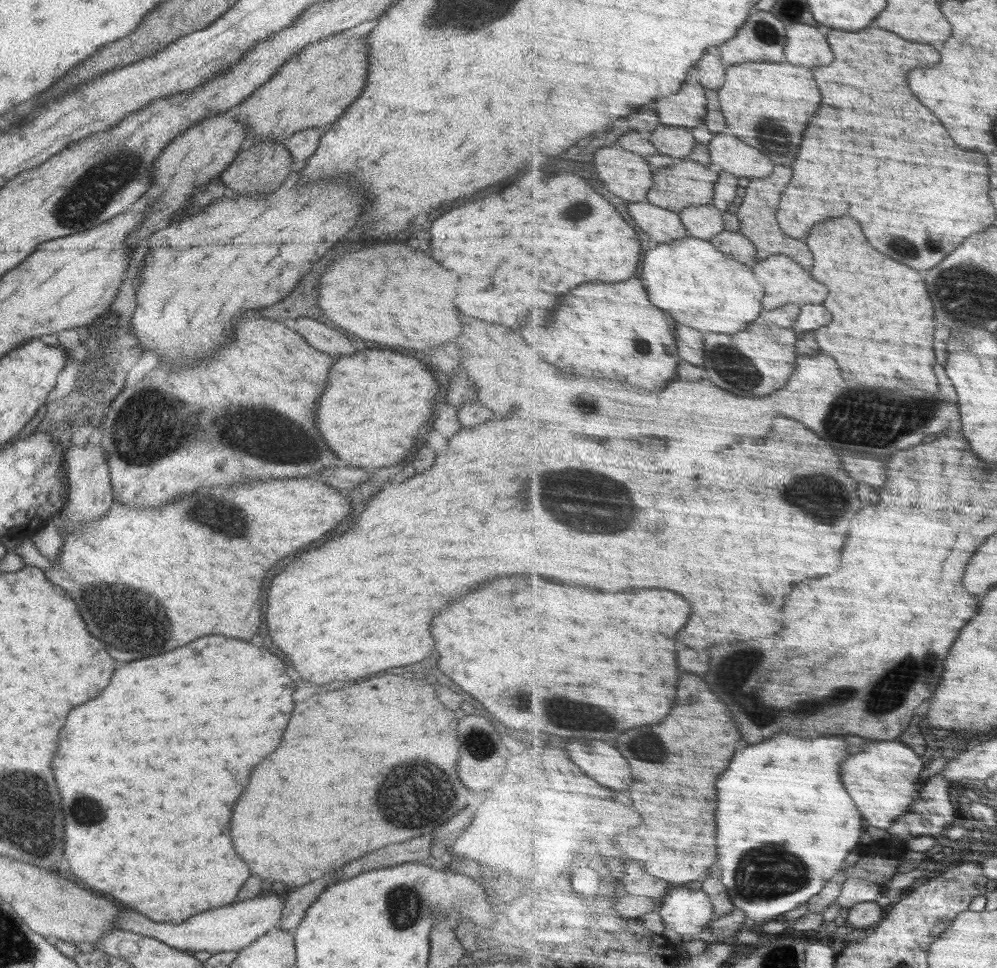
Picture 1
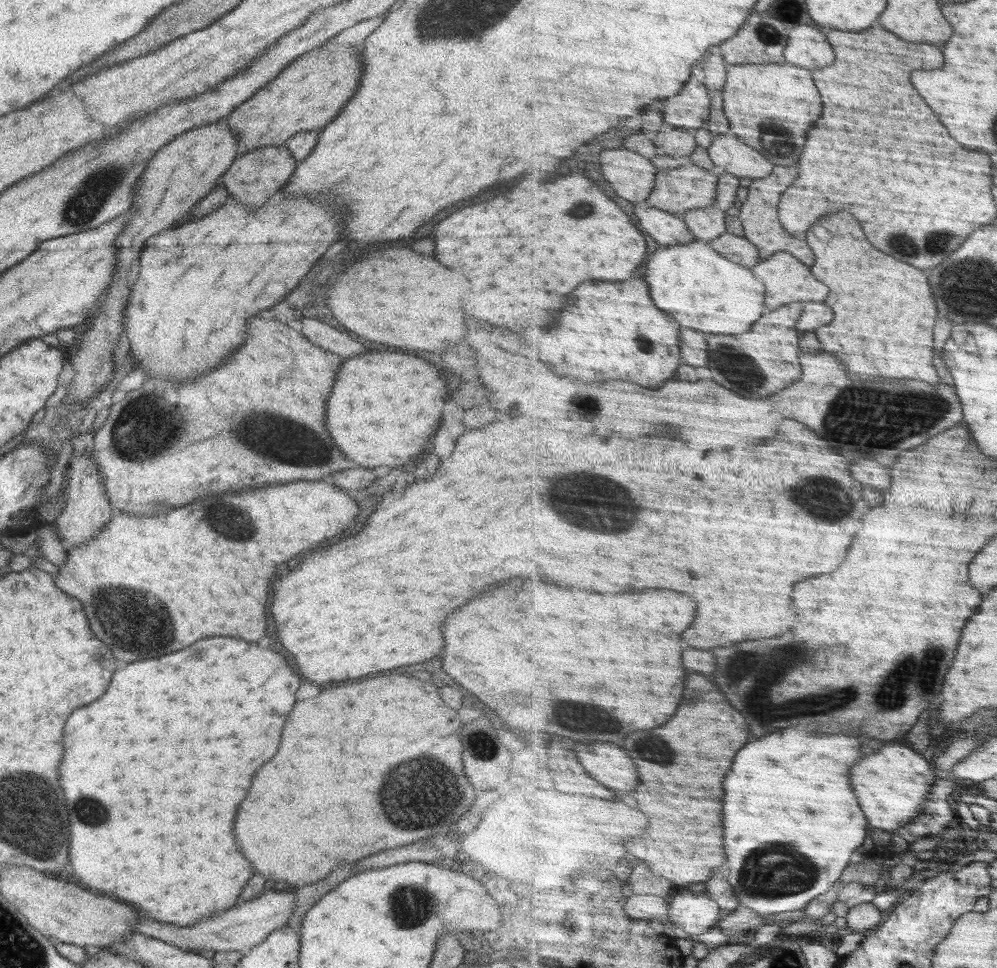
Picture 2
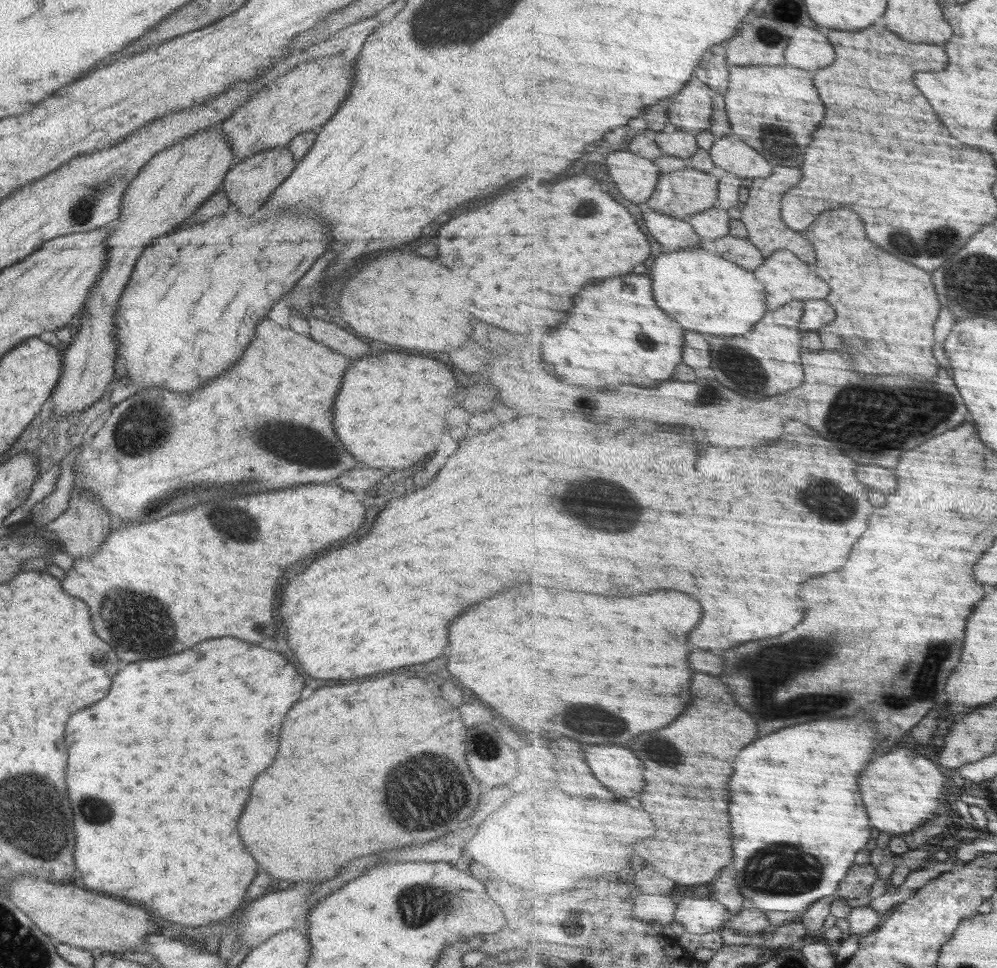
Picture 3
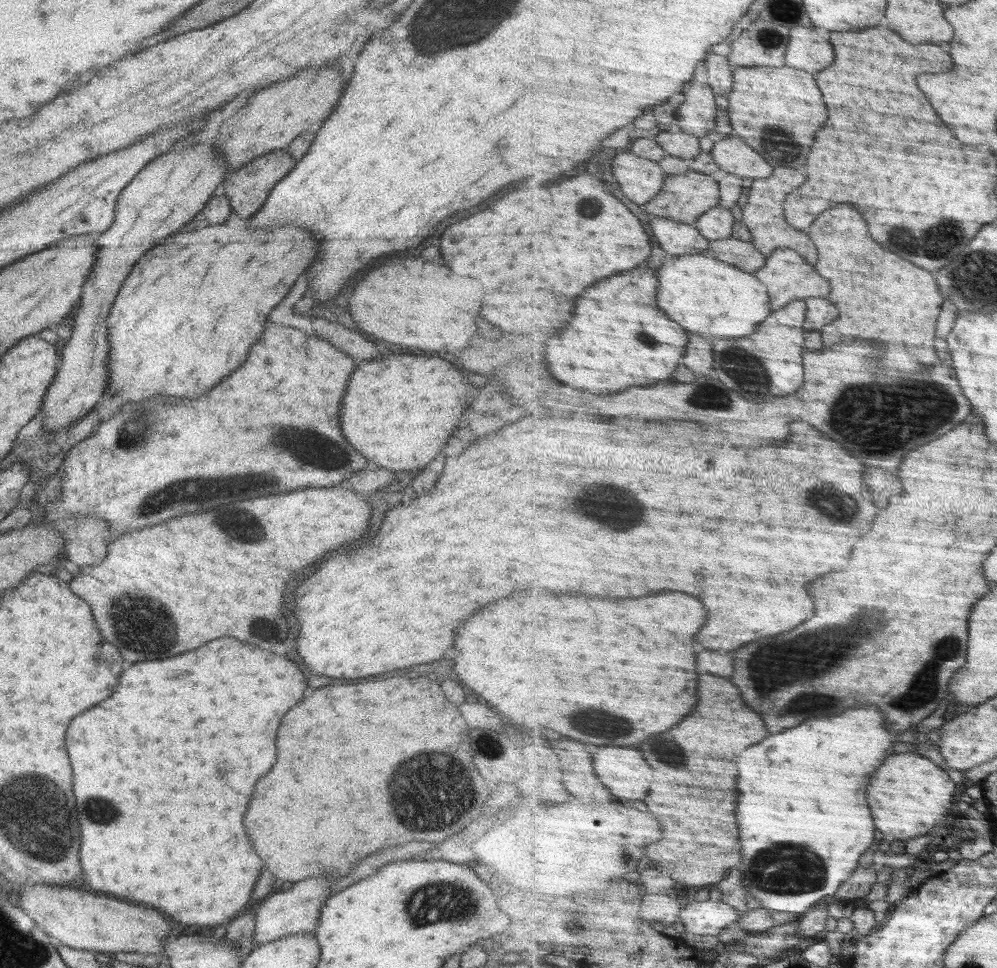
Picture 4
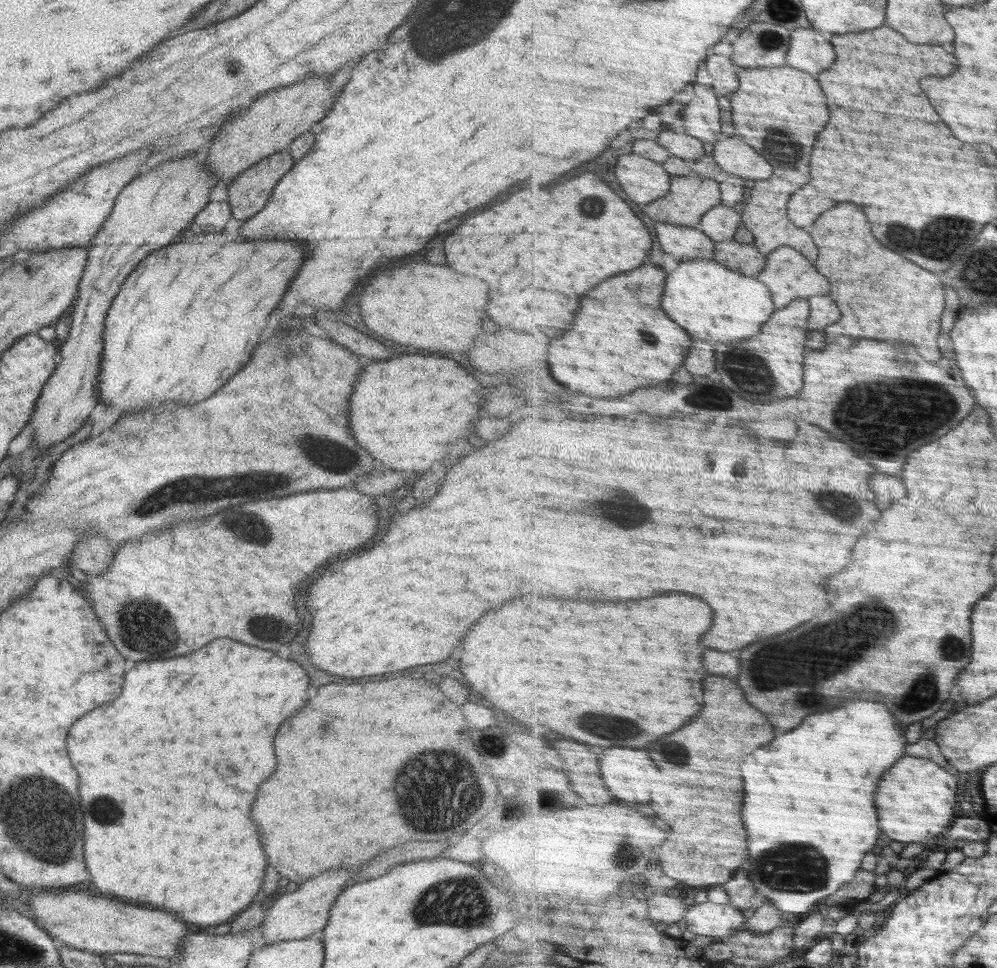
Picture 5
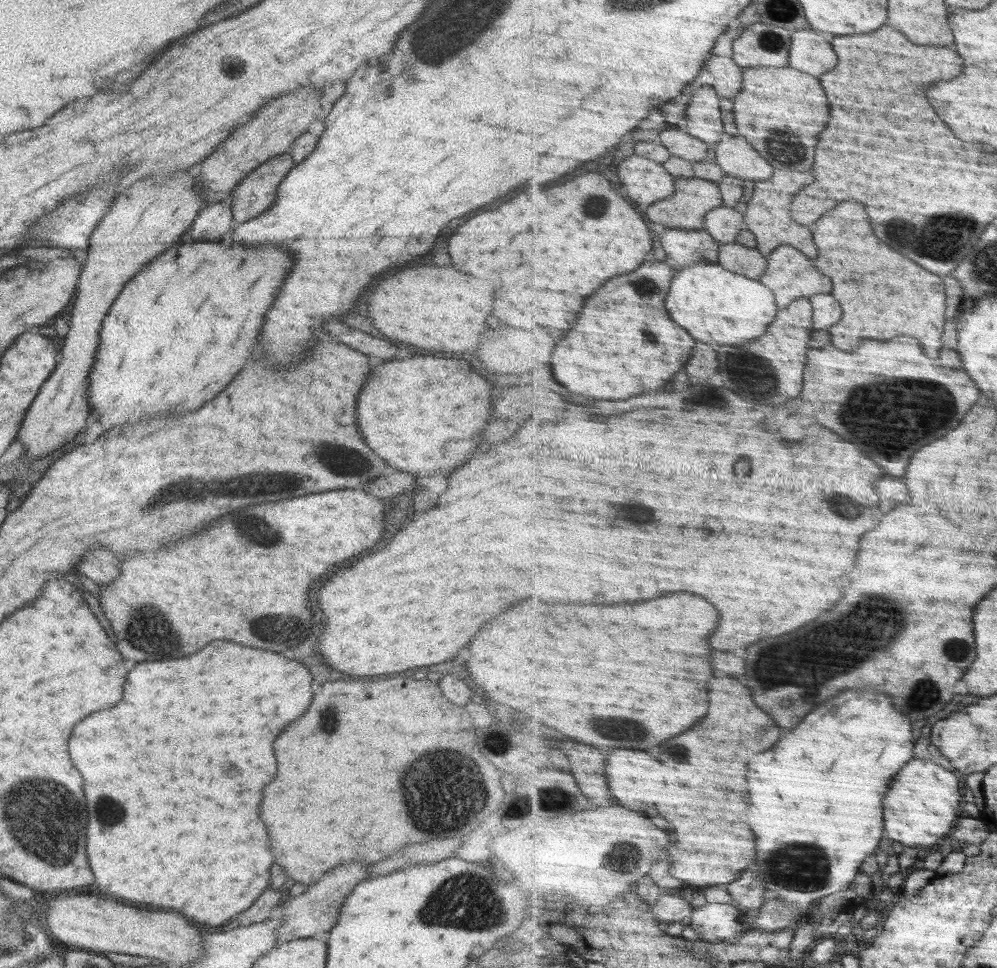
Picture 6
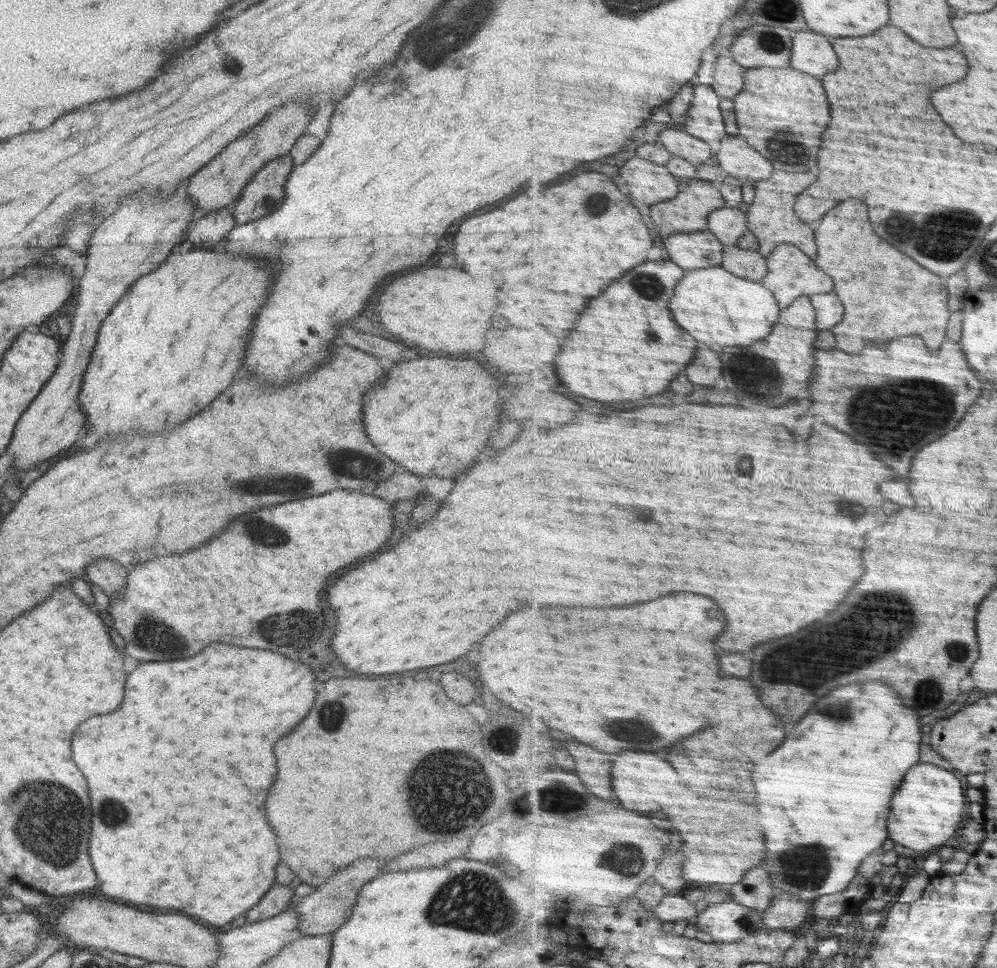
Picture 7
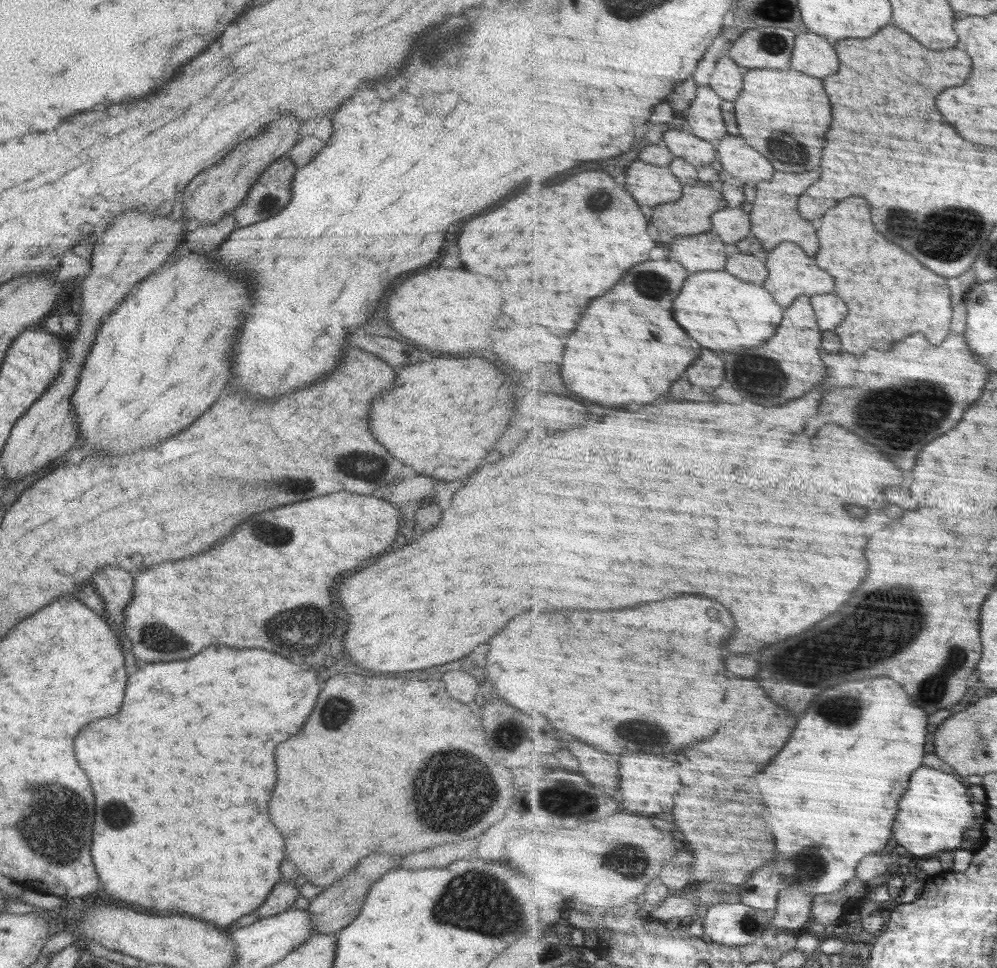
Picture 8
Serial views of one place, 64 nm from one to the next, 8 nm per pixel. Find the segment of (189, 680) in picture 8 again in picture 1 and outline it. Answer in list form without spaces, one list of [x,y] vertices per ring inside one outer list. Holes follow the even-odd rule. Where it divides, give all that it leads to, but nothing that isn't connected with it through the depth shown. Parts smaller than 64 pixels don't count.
[[[202,636],[192,644],[176,648],[172,652],[164,652],[160,656],[124,662],[114,670],[110,684],[94,698],[70,710],[64,728],[58,732],[58,750],[52,760],[52,774],[56,778],[60,796],[62,796],[62,814],[64,814],[64,856],[70,864],[72,874],[78,883],[85,888],[94,888],[104,894],[114,896],[136,912],[166,922],[180,922],[186,916],[216,908],[216,906],[231,905],[236,902],[236,896],[250,876],[248,866],[236,856],[230,842],[230,814],[236,798],[248,786],[248,776],[252,766],[264,760],[268,754],[276,750],[282,740],[282,732],[288,726],[290,712],[294,708],[292,702],[292,678],[286,676],[282,662],[270,652],[228,636]]]

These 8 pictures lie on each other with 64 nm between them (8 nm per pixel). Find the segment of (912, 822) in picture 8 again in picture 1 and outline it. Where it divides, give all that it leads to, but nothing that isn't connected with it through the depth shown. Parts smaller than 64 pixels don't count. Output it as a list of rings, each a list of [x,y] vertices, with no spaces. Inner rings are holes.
[[[901,740],[872,742],[867,744],[864,752],[850,756],[842,764],[842,776],[848,792],[852,792],[858,808],[864,812],[870,822],[871,830],[888,830],[904,814],[909,814],[912,803],[920,798],[924,784],[921,780],[922,772],[927,767],[923,758],[918,756],[909,745]]]

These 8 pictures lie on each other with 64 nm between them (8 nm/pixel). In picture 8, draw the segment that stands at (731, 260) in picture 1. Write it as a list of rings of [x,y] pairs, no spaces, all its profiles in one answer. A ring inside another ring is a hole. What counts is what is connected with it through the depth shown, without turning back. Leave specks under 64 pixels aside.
[[[700,271],[691,274],[682,289],[682,296],[676,300],[676,320],[700,340],[700,344],[718,350],[734,350],[744,346],[762,346],[771,339],[783,323],[786,309],[776,300],[773,292],[765,286],[757,285],[734,276],[728,271]]]

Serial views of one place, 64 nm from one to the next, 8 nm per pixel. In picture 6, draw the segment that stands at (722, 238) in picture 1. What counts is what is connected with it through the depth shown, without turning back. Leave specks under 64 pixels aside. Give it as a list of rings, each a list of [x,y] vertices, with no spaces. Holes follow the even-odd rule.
[[[722,243],[720,247],[720,264],[724,269],[731,270],[742,276],[761,280],[768,271],[769,258],[758,248],[744,246],[744,244]]]

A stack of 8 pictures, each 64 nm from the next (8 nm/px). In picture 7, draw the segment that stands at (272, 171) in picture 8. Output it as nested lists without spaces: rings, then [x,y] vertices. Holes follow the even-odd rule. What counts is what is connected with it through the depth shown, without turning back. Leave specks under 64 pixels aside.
[[[286,154],[266,163],[254,174],[231,208],[238,225],[268,216],[282,205],[284,184],[294,167],[292,157]]]

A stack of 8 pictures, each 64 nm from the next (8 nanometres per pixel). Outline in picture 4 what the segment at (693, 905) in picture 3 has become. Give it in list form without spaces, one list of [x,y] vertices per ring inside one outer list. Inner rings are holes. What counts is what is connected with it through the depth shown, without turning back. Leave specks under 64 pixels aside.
[[[711,898],[706,901],[692,901],[684,906],[680,913],[686,932],[717,937],[728,929],[730,924],[740,922],[742,916],[734,905],[724,901],[714,902]]]

